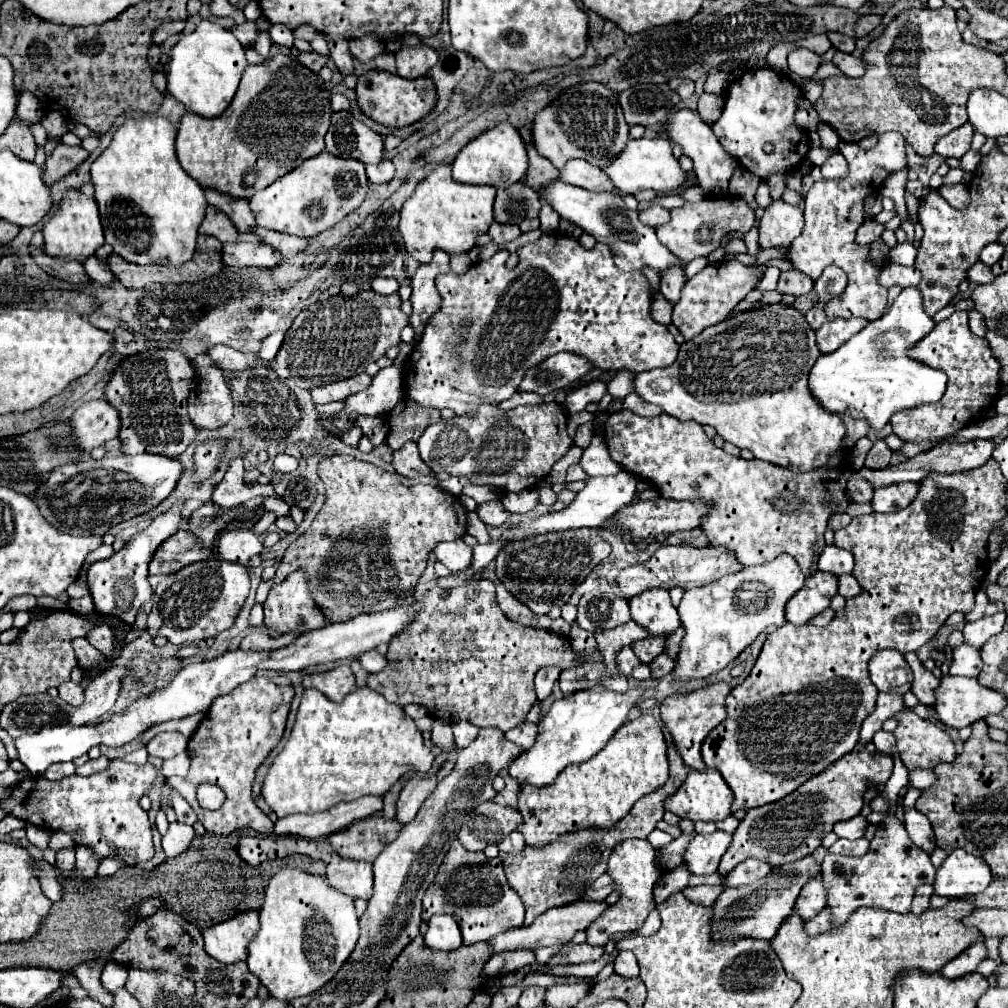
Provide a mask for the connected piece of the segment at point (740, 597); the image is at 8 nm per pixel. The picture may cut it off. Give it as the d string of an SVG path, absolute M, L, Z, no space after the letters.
M780 554L772 562L744 568L738 574L724 576L702 588L684 592L678 614L686 630L682 646L672 670L680 682L708 678L726 668L742 650L746 650L756 636L770 626L784 626L786 602L804 586L804 574L792 556Z

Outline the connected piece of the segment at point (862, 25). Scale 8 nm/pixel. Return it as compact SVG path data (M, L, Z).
M862 16L862 18L856 22L856 38L868 36L880 22L882 22L880 16Z

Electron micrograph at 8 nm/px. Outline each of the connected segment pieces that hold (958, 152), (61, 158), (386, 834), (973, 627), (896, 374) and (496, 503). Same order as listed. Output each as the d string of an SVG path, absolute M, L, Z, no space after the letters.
M964 124L956 130L952 130L950 134L946 134L944 138L940 138L940 142L936 142L936 154L948 158L948 156L954 156L954 158L962 158L968 150L970 150L970 144L972 144L972 134L974 134L974 128L972 124Z
M60 142L56 146L56 150L46 158L44 182L48 186L56 184L60 178L64 178L72 170L76 170L88 156L90 156L90 152L86 152L84 148L80 148L80 146L66 146L66 144Z
M370 816L328 836L328 840L342 858L374 862L380 850L384 850L386 844L390 844L398 836L398 832L400 824L396 820Z
M1000 610L992 616L986 616L986 618L980 618L976 622L966 622L962 634L964 634L964 642L974 646L974 648L980 648L988 638L992 638L994 634L998 634L1004 626L1004 620L1006 620L1006 612Z
M904 288L882 318L870 322L838 350L820 354L808 378L812 396L822 408L828 408L830 414L864 418L872 430L882 430L894 412L938 402L946 390L946 374L908 356L912 344L928 336L934 326L936 322L922 308L920 290Z
M492 500L492 502L484 502L478 506L478 516L484 524L490 524L490 526L502 526L508 522L508 518L512 516L504 504L500 500Z

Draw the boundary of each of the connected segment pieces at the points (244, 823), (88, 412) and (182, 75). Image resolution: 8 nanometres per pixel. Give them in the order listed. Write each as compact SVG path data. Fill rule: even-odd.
M254 676L230 694L220 696L198 724L198 730L188 742L188 756L192 762L188 776L172 776L168 782L186 798L208 832L228 836L236 830L252 828L258 834L272 834L272 820L252 800L252 784L258 766L264 764L284 734L292 698L294 688L276 686L264 676ZM204 782L216 784L226 794L226 800L218 810L206 810L198 804L196 788Z
M92 400L84 402L74 416L70 418L72 428L76 430L76 444L90 452L92 448L102 446L104 442L118 436L120 430L120 416L114 406L106 400Z
M202 20L192 34L184 34L182 40L170 50L170 60L164 66L168 92L184 104L188 112L202 118L216 118L232 102L246 66L244 46L236 40L236 36L220 24Z

